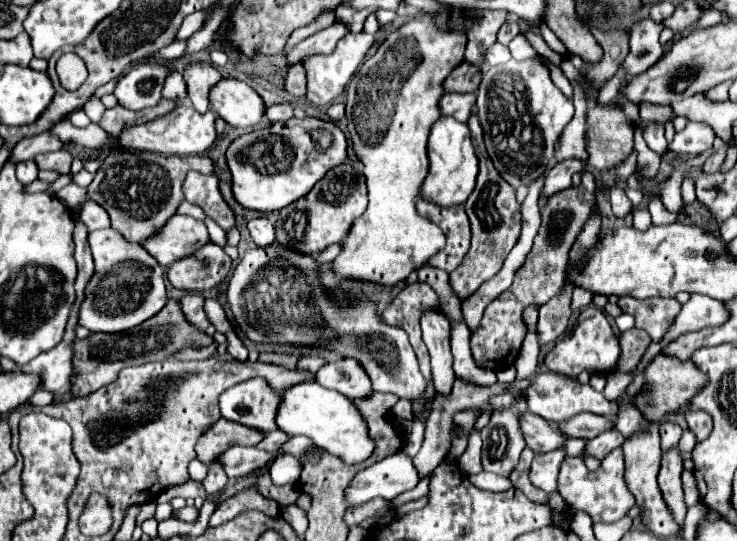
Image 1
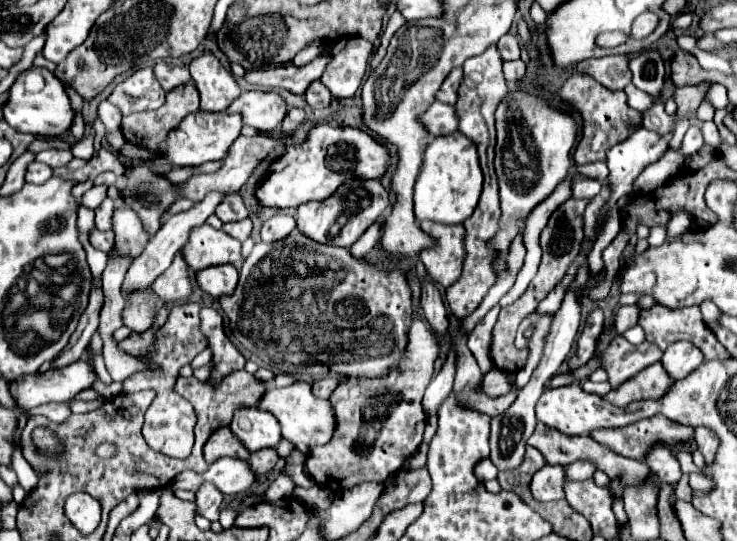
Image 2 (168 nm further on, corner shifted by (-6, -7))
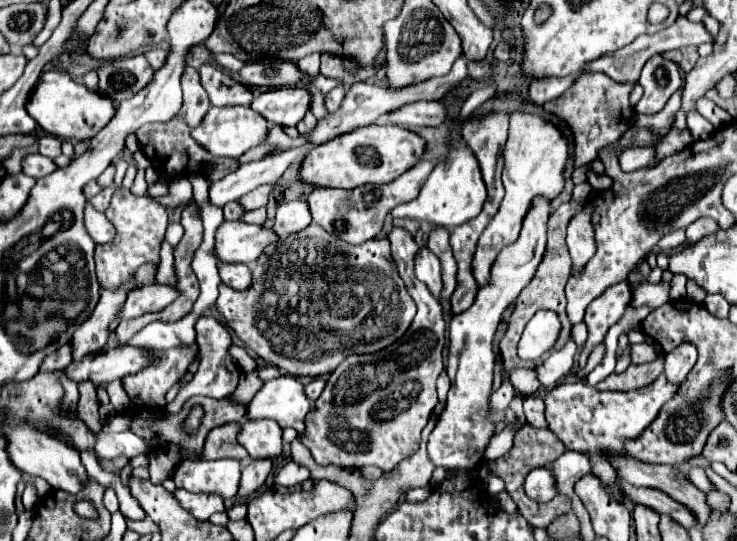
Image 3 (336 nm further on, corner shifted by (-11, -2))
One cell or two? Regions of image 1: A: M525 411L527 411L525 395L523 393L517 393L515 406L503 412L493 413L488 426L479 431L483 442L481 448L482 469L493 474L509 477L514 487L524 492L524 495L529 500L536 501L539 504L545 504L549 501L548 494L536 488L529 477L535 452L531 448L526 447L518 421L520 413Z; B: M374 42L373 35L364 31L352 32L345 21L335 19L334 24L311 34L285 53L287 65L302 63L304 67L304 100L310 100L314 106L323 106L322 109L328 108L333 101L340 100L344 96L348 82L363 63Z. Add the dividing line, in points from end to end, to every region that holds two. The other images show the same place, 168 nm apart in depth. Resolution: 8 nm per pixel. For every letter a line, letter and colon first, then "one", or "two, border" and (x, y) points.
A: two, border (525, 446), (520, 452), (518, 462), (511, 470), (509, 476)
B: two, border (350, 31), (336, 43), (335, 48), (331, 51), (327, 53), (313, 53), (300, 62)

